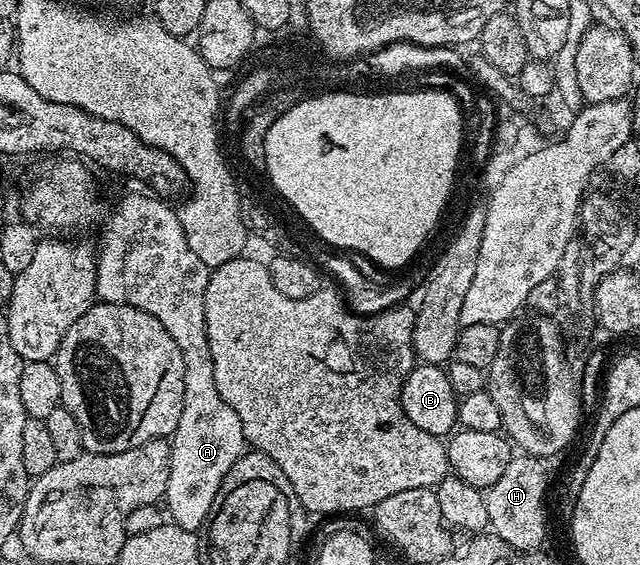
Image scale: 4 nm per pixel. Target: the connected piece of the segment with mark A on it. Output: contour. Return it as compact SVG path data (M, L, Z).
M146 194L125 196L108 217L103 236L97 242L95 294L104 303L128 303L157 317L157 321L165 325L165 333L177 341L177 349L181 349L181 357L185 361L185 401L181 405L181 421L177 421L175 434L169 439L171 464L165 511L170 522L186 531L198 532L207 522L213 497L217 497L217 489L221 489L225 473L229 473L229 469L233 469L233 465L245 454L245 440L237 413L233 413L233 409L225 405L221 393L217 393L217 381L213 377L213 353L209 353L205 325L205 285L209 285L211 271L205 261L189 249L178 210L154 194Z

